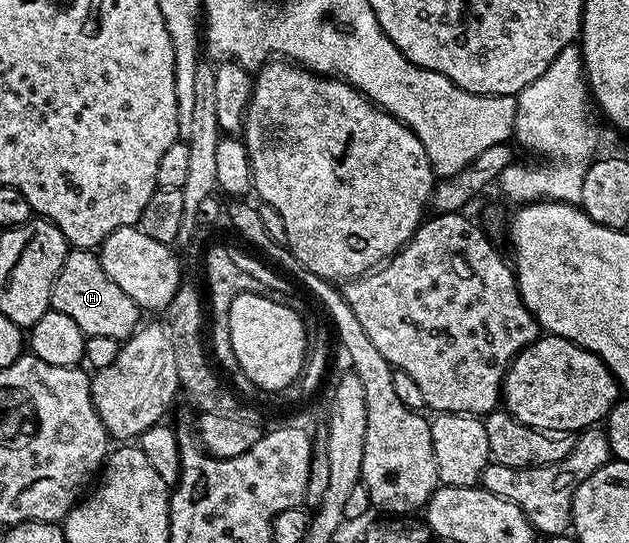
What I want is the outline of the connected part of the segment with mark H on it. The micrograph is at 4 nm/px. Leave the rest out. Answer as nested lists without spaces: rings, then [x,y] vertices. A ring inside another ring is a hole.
[[[92,249],[69,250],[66,261],[58,273],[52,286],[51,310],[66,313],[82,329],[84,336],[114,337],[125,341],[141,326],[142,308],[137,305],[110,277],[106,277],[106,269],[102,269],[100,256]]]

